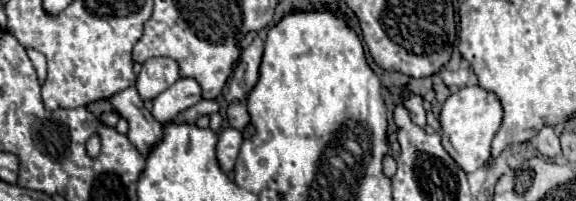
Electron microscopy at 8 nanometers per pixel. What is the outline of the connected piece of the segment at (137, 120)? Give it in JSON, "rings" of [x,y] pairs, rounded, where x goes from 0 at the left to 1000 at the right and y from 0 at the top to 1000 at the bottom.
{"rings":[[[227,428],[220,448],[210,448],[189,507],[224,607],[220,687],[252,776],[252,736],[259,736],[259,716],[269,716],[280,687],[280,617],[248,527],[238,438]]]}

